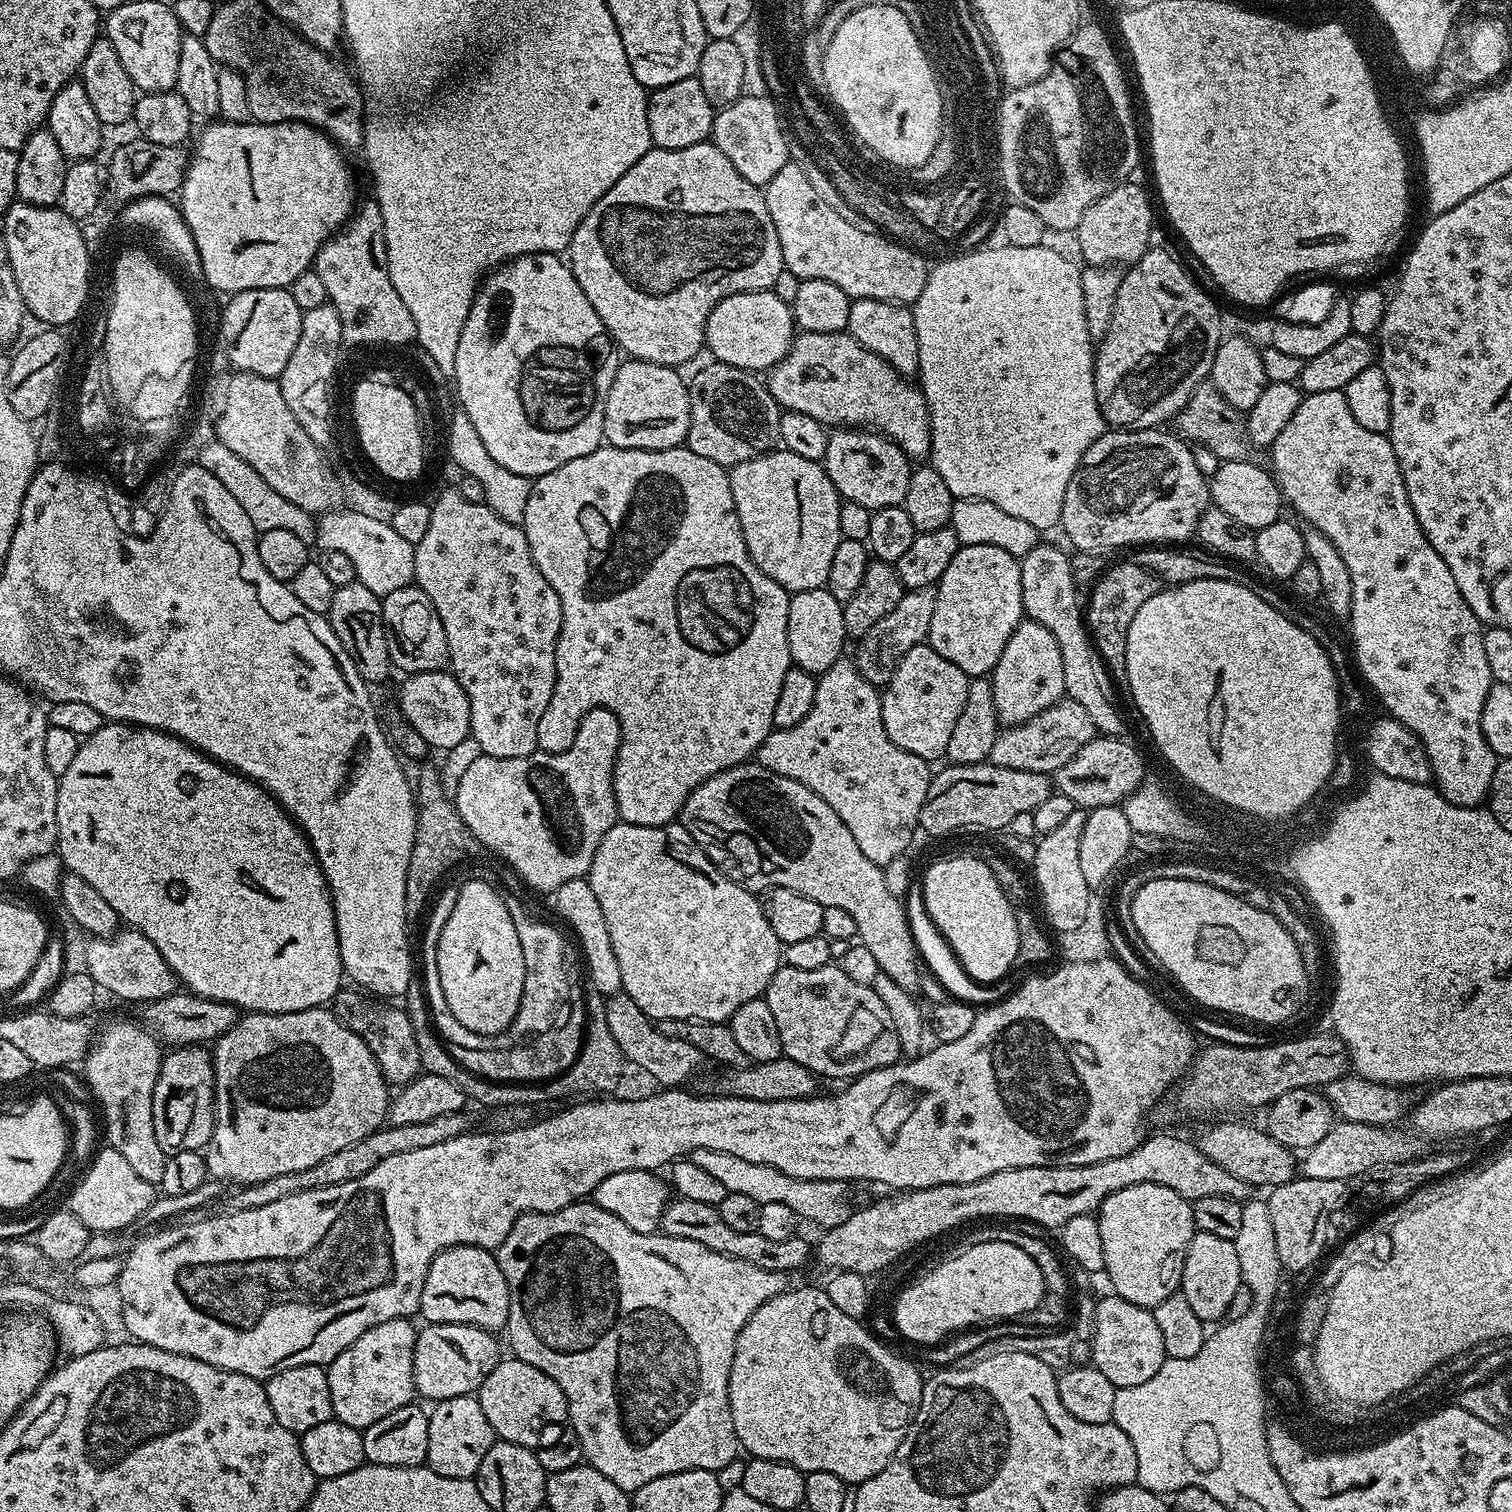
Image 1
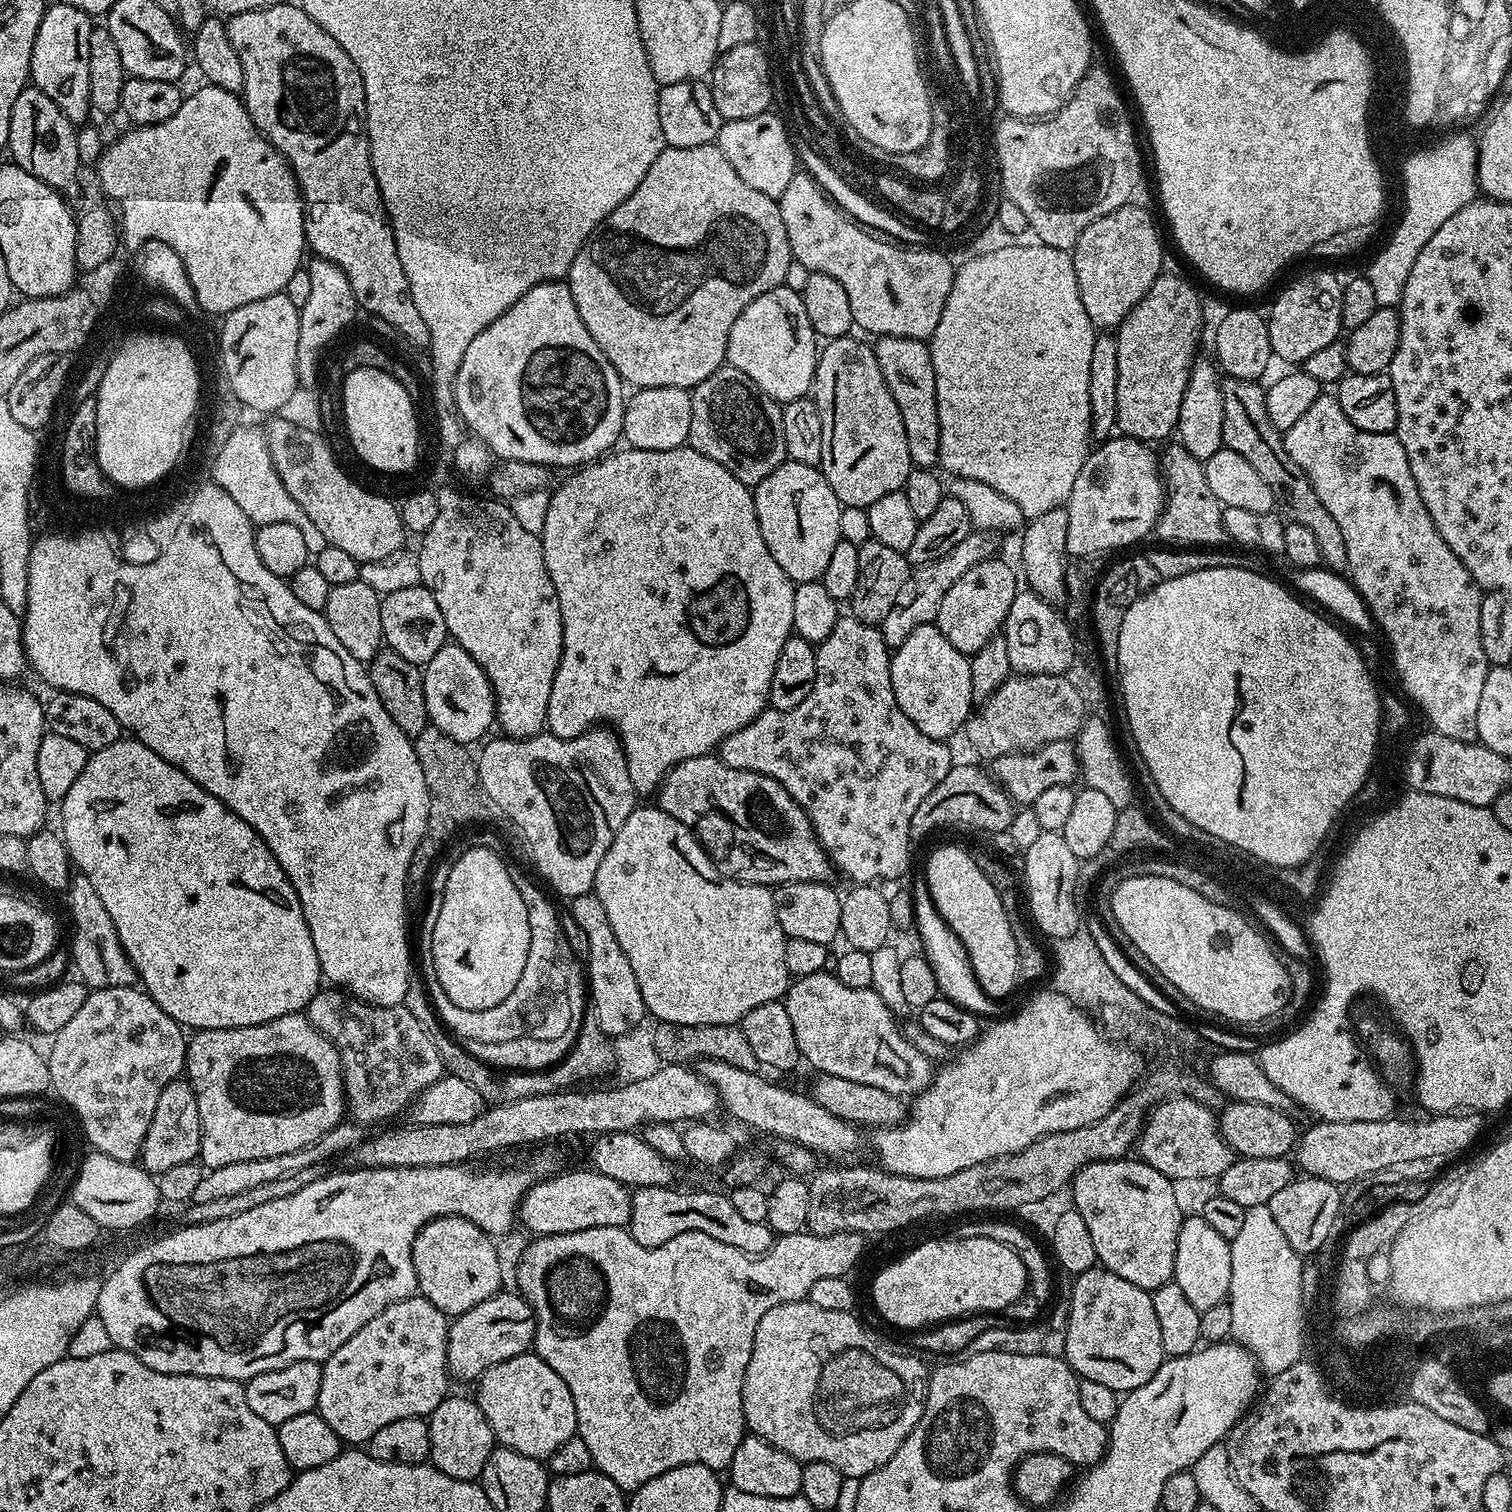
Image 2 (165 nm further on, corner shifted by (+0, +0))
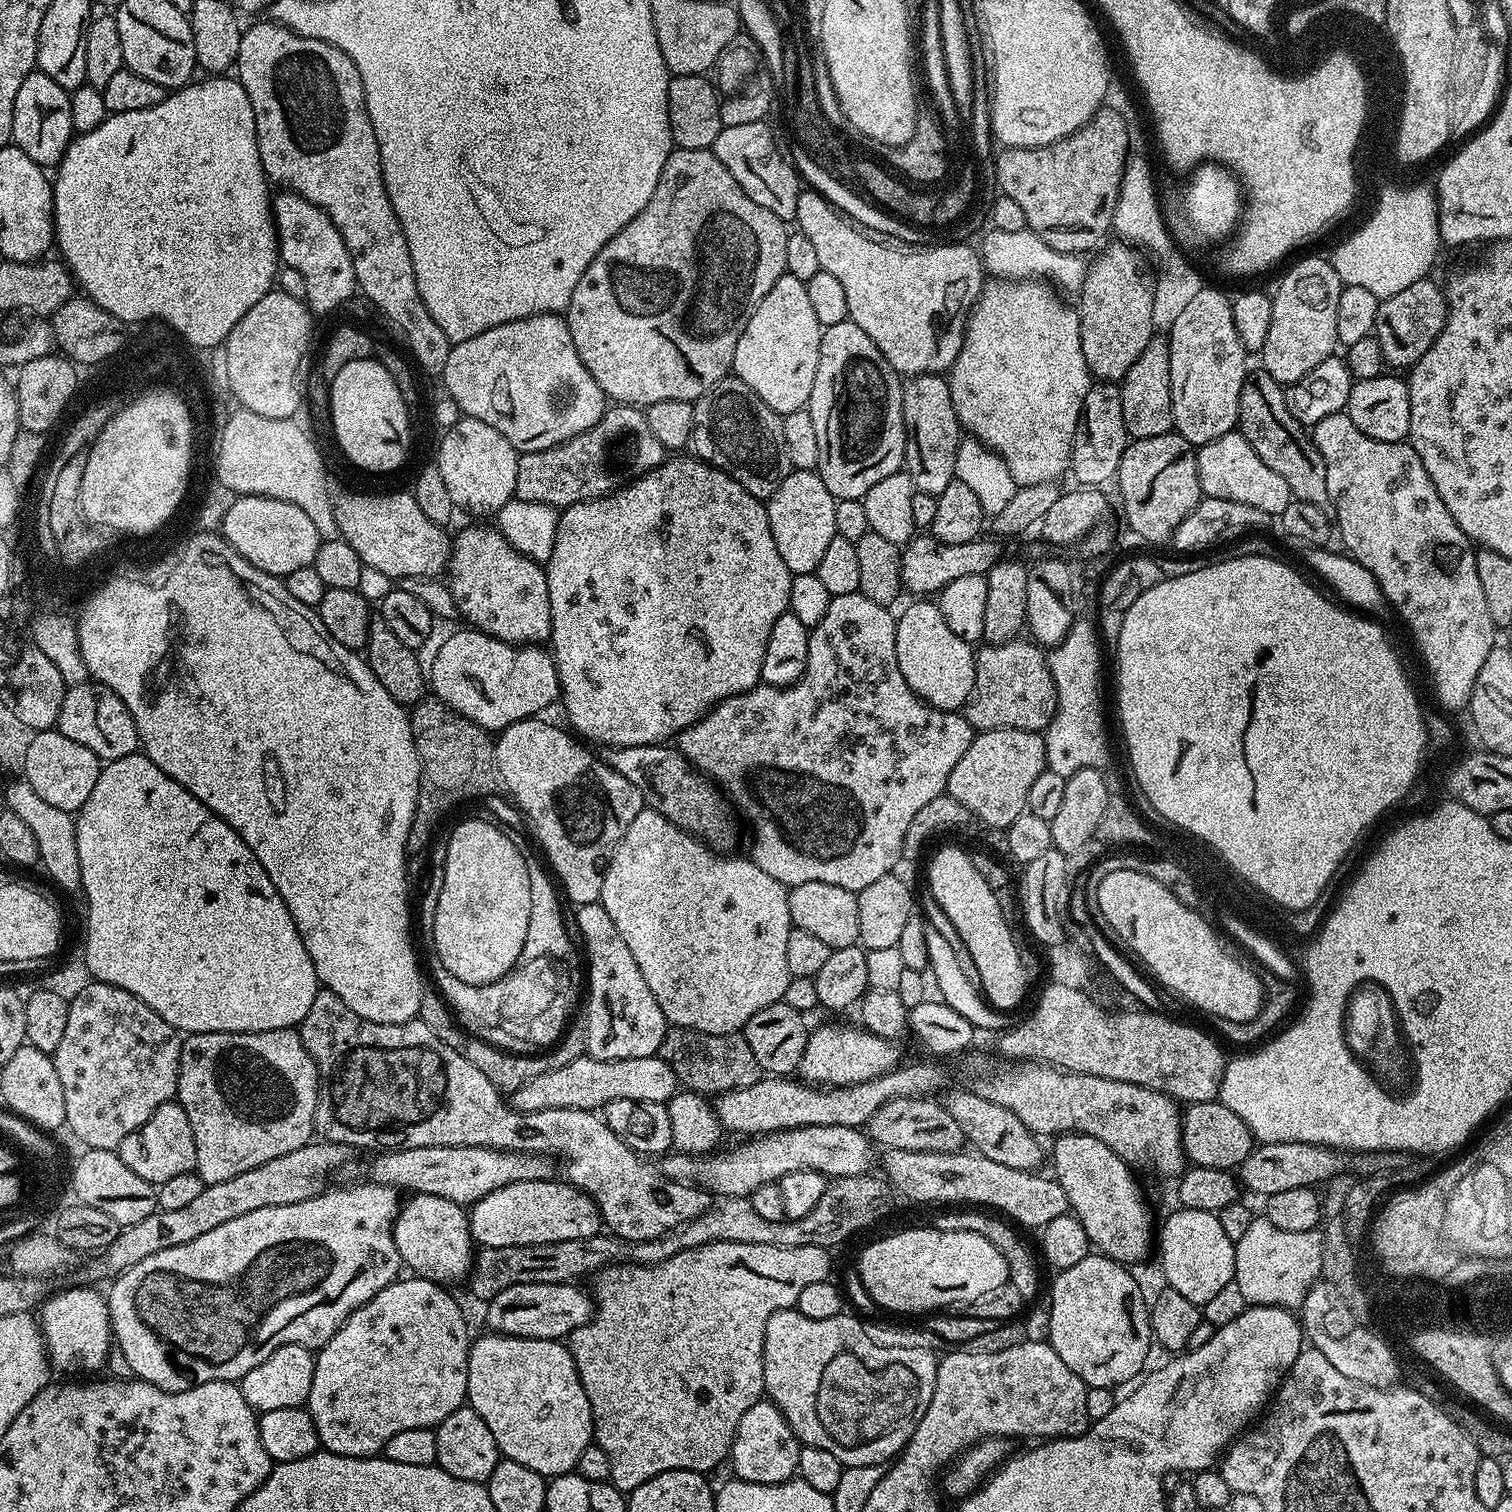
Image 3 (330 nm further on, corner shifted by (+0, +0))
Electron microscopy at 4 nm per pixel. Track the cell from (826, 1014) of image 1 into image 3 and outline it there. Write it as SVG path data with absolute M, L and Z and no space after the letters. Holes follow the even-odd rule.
M971 1090L952 1092L948 1097L943 1097L942 1103L950 1116L958 1122L965 1141L986 1158L994 1158L994 1162L1002 1162L1002 1166L1027 1172L1035 1172L1041 1167L1039 1164L1043 1160L1045 1163L1046 1148L1040 1145L1043 1143L1015 1114L1010 1114L1006 1106L998 1106L998 1102L990 1102Z

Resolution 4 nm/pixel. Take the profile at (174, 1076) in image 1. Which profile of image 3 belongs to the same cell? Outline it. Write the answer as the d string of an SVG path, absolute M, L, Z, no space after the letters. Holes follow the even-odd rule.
M170 1099L134 1134L126 1134L122 1138L118 1154L138 1178L146 1178L154 1186L159 1186L162 1182L167 1182L177 1174L186 1174L196 1167L196 1151L194 1150L194 1130L190 1130L190 1118L186 1118L186 1110L175 1099Z

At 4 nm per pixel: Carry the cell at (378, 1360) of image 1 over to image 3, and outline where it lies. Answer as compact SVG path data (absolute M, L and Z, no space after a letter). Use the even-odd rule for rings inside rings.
M397 1278L393 1284L378 1290L370 1302L366 1302L358 1310L354 1310L346 1318L346 1322L326 1342L323 1348L315 1353L316 1365L314 1366L314 1382L310 1382L310 1394L308 1395L307 1410L310 1418L314 1418L314 1430L318 1430L320 1447L323 1451L333 1452L339 1456L374 1456L383 1453L386 1442L394 1438L394 1434L401 1430L418 1430L419 1428L435 1429L454 1410L465 1407L468 1399L468 1350L470 1347L470 1335L468 1336L468 1320L460 1309L460 1304L451 1296L451 1291L446 1290L445 1285L436 1284L433 1280L421 1280Z

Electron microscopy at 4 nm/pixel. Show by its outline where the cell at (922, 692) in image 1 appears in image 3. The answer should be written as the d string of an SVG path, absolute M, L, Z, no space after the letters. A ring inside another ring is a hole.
M920 598L912 604L904 613L899 613L896 622L896 653L898 654L898 670L902 670L902 678L910 686L910 690L925 700L932 708L943 712L954 712L963 709L968 699L972 697L974 690L974 678L976 677L976 657L974 648L969 641L958 638L950 626L946 626L946 618L942 618L942 610L939 603L931 599Z

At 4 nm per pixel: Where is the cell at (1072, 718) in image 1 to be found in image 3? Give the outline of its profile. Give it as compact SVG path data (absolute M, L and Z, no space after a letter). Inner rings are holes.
M1017 638L1005 644L988 644L981 652L979 649L975 653L974 690L962 712L973 729L985 732L995 728L1013 728L1043 733L1054 718L1056 687L1048 661L1035 643L1025 640Z

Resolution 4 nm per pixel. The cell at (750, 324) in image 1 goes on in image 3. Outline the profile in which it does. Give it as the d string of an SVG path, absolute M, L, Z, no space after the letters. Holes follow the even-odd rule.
M787 274L778 278L774 286L770 286L770 294L758 302L752 317L746 322L742 334L738 338L738 346L734 350L731 371L735 379L746 382L766 406L778 413L793 412L805 407L810 398L810 390L814 386L814 374L818 370L820 357L820 333L822 329L818 318L814 315L814 306L806 295L805 281Z

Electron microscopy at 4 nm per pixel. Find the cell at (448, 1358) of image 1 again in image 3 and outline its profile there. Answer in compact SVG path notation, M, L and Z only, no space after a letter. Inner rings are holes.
M579 1283L571 1284L519 1284L502 1290L494 1299L487 1301L488 1324L493 1333L518 1338L538 1338L539 1340L563 1341L571 1336L574 1330L588 1323L594 1311L594 1300L579 1288Z

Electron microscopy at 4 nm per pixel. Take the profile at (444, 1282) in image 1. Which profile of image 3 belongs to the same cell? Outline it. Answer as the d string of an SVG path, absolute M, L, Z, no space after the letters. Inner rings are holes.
M412 1194L407 1199L401 1203L392 1227L401 1265L419 1279L433 1280L436 1284L452 1286L455 1280L463 1281L471 1273L474 1259L474 1241L468 1228L469 1213L461 1205L434 1194Z

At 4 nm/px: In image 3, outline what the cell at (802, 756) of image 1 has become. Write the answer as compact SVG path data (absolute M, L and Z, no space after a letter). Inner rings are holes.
M860 592L833 596L830 610L826 610L826 618L822 618L822 622L811 629L810 654L806 670L798 682L788 688L775 688L761 682L748 692L731 696L716 704L703 718L695 720L679 734L678 750L689 765L723 789L729 801L738 809L739 815L748 819L748 824L752 827L752 861L766 870L770 878L785 886L802 882L830 882L834 886L842 886L842 890L858 893L870 886L870 882L878 882L878 878L889 875L895 869L892 867L901 863L906 830L910 830L911 820L918 815L918 810L922 810L922 806L926 806L926 802L934 802L934 798L945 795L950 770L954 770L954 766L958 766L958 758L962 758L962 754L970 750L974 735L972 723L959 711L943 712L932 708L925 700L915 696L906 678L902 678L896 653L897 617L891 616L888 611L885 605L870 602L870 598Z

